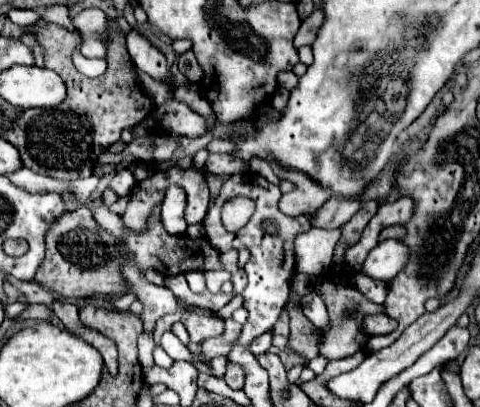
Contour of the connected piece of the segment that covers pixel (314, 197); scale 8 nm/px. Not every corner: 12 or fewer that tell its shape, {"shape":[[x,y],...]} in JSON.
{"shape":[[283,172],[277,176],[297,186],[283,194],[279,210],[287,216],[311,216],[331,196],[307,174]]}

